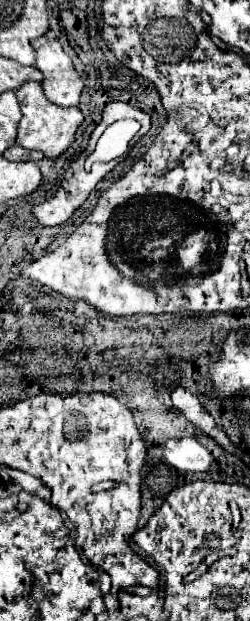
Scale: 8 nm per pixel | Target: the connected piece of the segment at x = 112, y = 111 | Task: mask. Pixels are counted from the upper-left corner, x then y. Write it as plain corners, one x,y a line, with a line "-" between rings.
111,102
111,104
105,106
103,118
101,118
101,122
97,124
97,128
93,130
93,136
91,136
89,144
95,144
97,138
101,136
101,132
103,132
109,124
113,124
115,120
121,120
121,118
133,118
133,120
139,120
141,126
143,126
143,134
147,134
149,128
151,128
151,116
145,114
143,110
133,108
133,106
127,104
127,102

